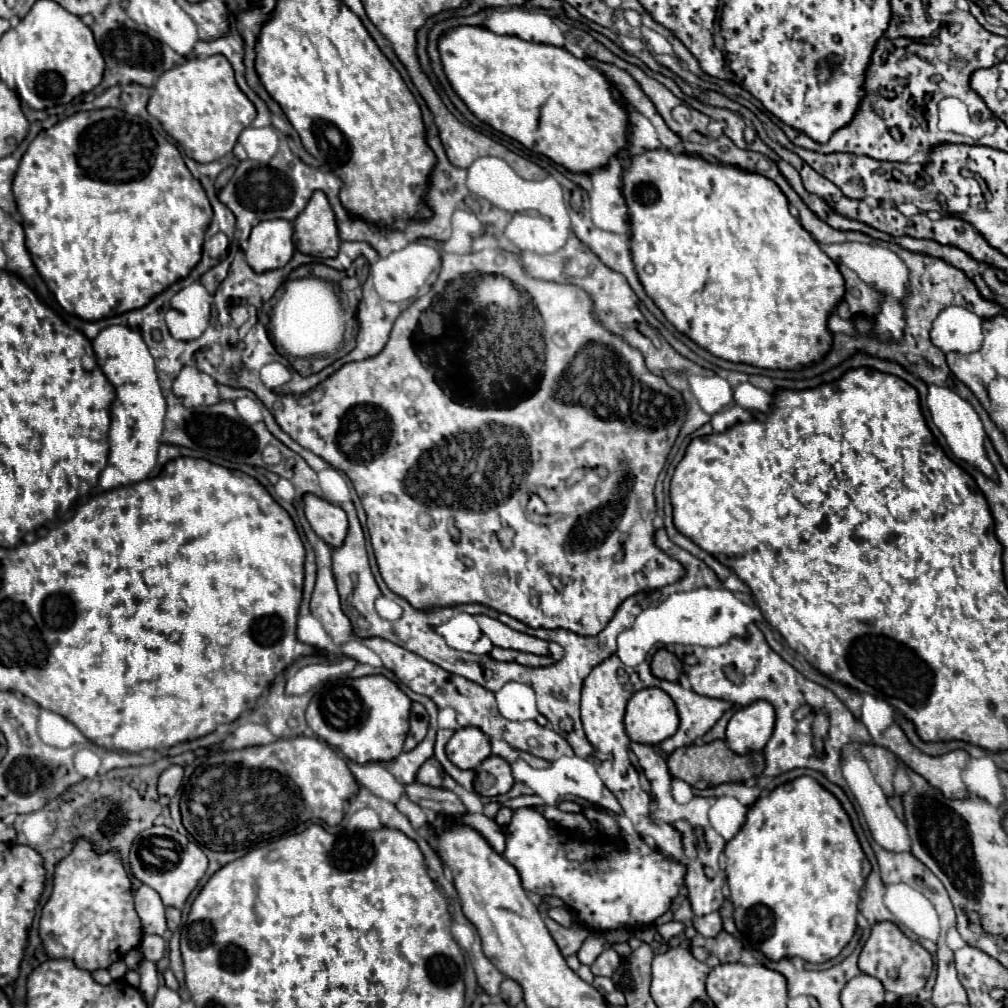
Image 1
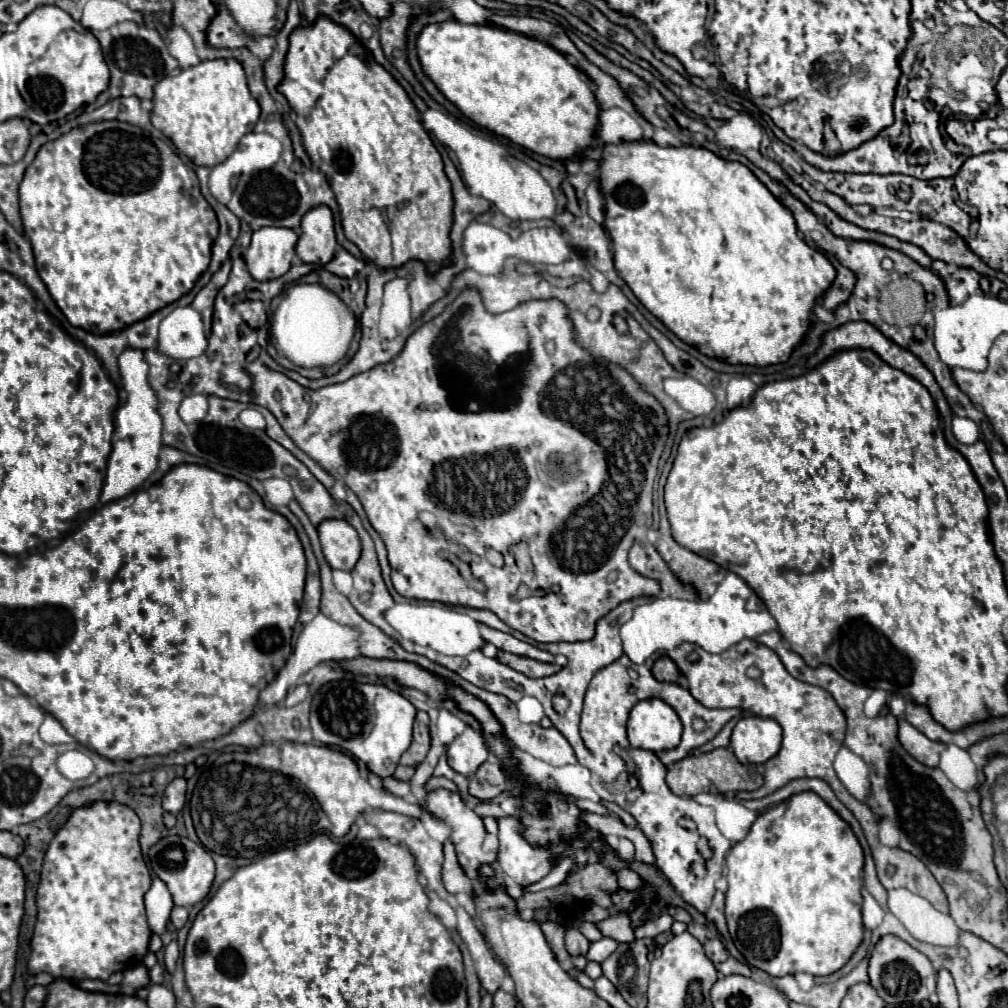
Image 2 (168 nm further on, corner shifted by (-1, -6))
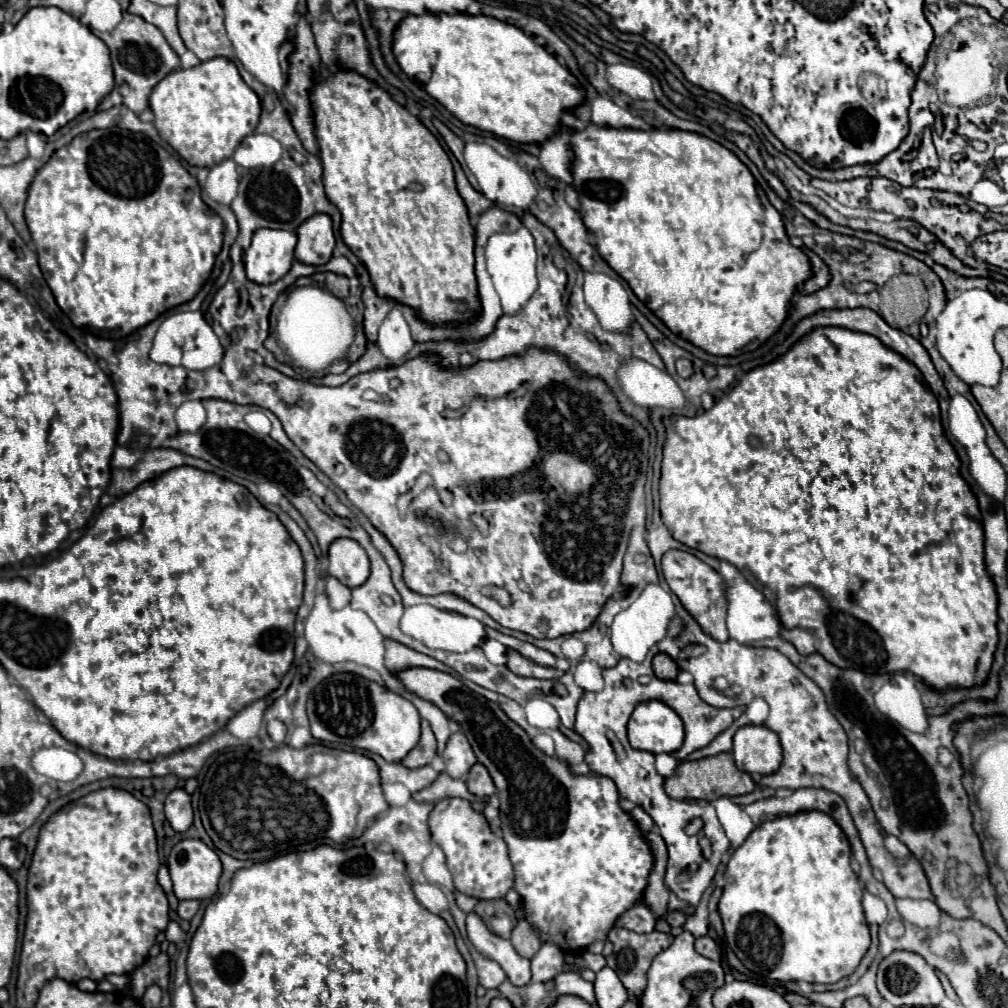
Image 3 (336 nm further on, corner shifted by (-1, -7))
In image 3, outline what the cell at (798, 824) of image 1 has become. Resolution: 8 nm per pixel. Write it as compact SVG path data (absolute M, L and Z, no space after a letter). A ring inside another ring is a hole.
M810 811L810 813L800 813L800 815L782 815L782 817L776 817L774 821L760 823L748 835L748 839L732 853L732 857L726 865L724 879L726 879L726 885L724 885L720 903L718 903L718 913L720 913L722 923L724 923L726 943L736 953L736 957L742 961L742 965L746 969L750 969L752 973L758 973L758 975L774 979L774 981L836 983L844 977L848 977L850 973L854 973L854 969L860 965L862 957L866 955L866 951L870 947L870 931L868 931L868 923L866 923L864 911L862 911L862 887L860 887L858 877L850 865L848 839L844 839L844 831L840 831L840 827L836 827L836 821L828 819L828 815L818 813L818 811Z

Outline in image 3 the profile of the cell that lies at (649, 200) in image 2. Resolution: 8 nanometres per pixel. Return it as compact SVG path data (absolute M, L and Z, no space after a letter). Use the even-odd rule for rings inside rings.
M590 123L586 129L578 131L574 129L570 135L572 141L572 187L578 193L580 201L580 215L588 231L594 235L596 251L600 257L630 285L630 289L636 293L636 297L646 303L648 309L654 311L658 319L664 321L664 325L680 335L682 339L694 343L696 347L704 349L706 353L712 355L722 355L722 357L734 357L744 351L754 351L758 349L770 335L774 335L780 325L784 323L788 315L788 303L792 295L798 291L798 287L812 275L810 261L808 257L798 249L788 243L784 223L780 213L768 203L768 197L762 195L758 183L754 181L752 173L748 167L726 147L720 143L700 135L700 133L690 133L682 129L614 129L614 127L598 127Z

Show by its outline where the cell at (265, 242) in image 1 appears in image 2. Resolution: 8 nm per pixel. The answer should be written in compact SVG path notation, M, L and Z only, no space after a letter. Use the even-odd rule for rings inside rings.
M264 228L252 234L252 242L246 250L246 266L254 280L280 278L290 270L294 256L294 246L298 234L284 228Z

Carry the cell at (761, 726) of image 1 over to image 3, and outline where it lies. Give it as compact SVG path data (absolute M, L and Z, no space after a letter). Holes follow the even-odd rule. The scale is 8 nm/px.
M764 725L740 727L734 735L732 749L736 767L746 773L770 775L776 773L782 761L782 747L778 735Z

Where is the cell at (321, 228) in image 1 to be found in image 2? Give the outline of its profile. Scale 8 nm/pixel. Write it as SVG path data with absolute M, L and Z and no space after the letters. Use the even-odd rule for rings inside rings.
M312 208L308 214L304 214L300 230L296 254L302 258L302 262L318 266L328 264L336 254L336 234L330 208Z

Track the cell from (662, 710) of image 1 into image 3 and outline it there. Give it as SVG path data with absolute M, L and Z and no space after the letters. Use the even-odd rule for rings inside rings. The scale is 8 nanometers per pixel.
M640 703L628 723L628 739L634 749L658 753L674 753L684 741L684 723L666 703Z

